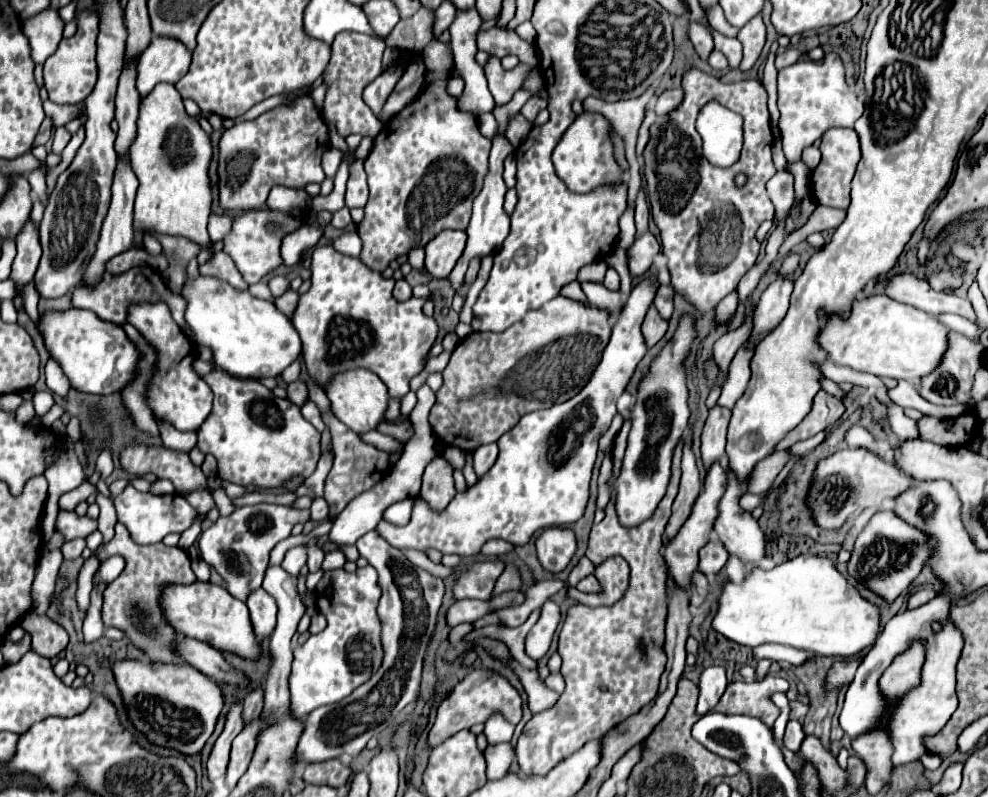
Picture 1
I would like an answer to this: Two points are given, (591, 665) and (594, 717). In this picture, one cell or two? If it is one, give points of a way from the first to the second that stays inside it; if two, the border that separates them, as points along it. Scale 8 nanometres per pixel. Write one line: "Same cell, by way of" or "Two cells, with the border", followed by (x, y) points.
Same cell, by way of (588, 710)

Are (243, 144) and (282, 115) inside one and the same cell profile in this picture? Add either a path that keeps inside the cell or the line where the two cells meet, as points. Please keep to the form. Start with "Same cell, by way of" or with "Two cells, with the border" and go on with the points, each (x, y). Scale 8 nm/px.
Same cell, by way of (259, 151)

